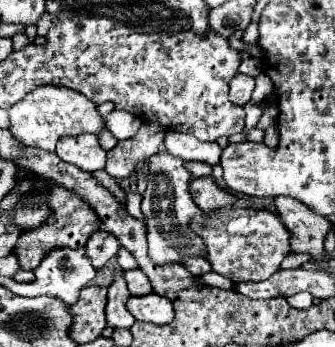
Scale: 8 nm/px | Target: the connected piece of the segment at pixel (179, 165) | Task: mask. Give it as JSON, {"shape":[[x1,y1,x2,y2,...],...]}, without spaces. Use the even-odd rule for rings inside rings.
{"shape":[[157,153,151,157,151,177,147,179,147,191,143,195,141,211,147,223,149,257,157,265,183,263,185,257,205,257,203,241,199,241,199,235,189,227,193,217,199,217,199,213,203,213,191,199,191,181,193,177,185,171,183,159,169,153]]}

